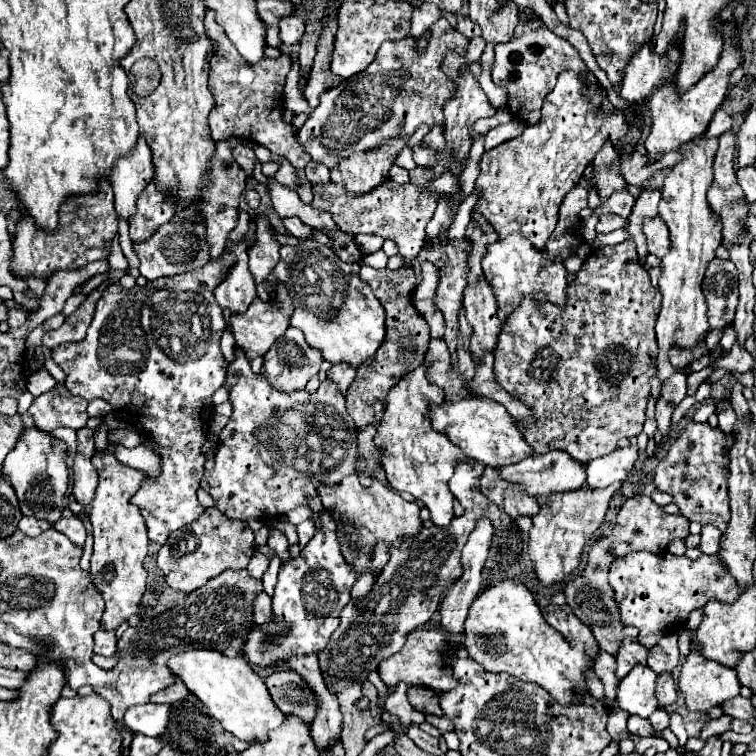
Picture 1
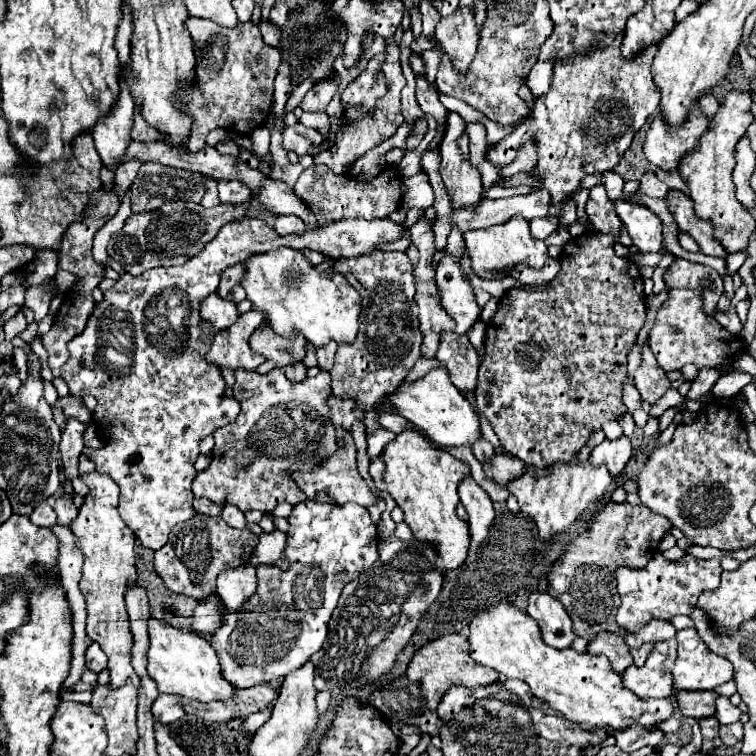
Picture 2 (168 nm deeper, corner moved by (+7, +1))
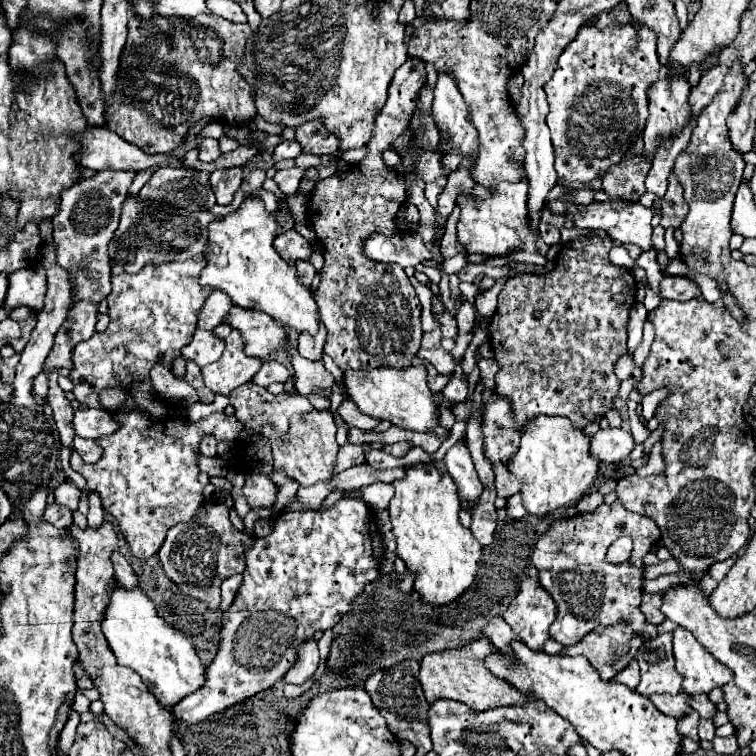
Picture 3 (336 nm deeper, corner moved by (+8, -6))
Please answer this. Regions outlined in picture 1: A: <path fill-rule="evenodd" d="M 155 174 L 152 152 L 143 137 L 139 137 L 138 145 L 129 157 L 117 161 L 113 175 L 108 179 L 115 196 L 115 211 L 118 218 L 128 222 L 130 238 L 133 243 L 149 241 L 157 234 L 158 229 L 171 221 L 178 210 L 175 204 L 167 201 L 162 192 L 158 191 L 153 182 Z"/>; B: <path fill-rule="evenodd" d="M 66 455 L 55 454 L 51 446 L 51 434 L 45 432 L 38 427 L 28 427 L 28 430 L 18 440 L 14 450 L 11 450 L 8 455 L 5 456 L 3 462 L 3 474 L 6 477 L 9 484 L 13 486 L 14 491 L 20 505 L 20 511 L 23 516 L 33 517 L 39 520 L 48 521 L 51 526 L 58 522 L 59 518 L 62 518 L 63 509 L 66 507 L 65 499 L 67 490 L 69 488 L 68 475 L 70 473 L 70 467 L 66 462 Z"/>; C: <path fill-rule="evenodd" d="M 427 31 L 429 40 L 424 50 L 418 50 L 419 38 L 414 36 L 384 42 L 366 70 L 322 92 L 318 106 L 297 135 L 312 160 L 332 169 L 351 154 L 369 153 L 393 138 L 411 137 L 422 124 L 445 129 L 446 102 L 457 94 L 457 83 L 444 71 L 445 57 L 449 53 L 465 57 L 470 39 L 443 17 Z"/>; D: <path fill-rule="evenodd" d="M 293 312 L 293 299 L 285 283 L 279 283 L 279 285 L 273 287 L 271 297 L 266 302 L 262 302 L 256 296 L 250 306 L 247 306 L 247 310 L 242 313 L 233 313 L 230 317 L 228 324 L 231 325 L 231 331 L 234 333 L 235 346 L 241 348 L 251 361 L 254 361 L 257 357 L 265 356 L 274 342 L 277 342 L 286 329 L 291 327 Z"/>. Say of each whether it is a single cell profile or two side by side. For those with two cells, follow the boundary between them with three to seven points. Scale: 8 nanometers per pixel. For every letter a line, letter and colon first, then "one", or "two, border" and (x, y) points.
A: two, border (152, 180), (138, 196), (136, 212), (128, 221)
B: one
C: one
D: one

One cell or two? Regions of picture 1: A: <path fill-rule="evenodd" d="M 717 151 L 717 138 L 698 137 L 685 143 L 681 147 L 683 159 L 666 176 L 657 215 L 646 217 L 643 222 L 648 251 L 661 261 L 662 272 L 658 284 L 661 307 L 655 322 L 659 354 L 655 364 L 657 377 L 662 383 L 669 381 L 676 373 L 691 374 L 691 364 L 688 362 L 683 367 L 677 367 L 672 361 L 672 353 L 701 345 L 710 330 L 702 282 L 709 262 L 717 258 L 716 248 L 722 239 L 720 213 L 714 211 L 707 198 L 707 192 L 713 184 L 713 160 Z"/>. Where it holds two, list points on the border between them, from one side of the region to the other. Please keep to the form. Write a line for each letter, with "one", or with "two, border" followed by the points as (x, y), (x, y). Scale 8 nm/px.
A: two, border (656, 215), (665, 223), (670, 243), (665, 256), (659, 259)

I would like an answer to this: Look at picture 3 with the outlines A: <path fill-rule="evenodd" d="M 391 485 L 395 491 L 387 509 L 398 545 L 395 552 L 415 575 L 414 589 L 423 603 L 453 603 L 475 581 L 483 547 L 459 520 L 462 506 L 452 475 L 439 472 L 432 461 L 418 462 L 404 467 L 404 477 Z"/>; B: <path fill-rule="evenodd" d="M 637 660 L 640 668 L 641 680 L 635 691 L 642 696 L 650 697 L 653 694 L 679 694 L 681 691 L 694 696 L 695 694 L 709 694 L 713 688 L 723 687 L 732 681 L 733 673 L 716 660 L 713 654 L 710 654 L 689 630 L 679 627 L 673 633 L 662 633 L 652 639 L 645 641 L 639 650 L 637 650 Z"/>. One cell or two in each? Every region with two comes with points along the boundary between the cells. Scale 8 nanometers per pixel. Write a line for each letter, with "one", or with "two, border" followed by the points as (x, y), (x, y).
A: one
B: two, border (673, 633), (672, 655), (674, 658), (674, 668), (681, 677), (681, 690)

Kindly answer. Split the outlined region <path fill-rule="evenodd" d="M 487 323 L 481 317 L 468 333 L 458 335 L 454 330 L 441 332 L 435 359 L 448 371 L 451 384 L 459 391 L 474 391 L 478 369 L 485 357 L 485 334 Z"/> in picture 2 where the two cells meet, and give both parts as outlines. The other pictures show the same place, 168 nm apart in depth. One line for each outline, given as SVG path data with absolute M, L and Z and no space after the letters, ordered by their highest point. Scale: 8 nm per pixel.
M481 317L475 321L472 327L469 328L467 337L469 337L469 342L475 348L478 354L478 360L480 364L483 362L485 357L485 334L487 334L487 323L485 323Z
M454 330L441 332L434 358L442 364L441 366L447 369L451 384L455 385L455 388L459 389L459 391L471 392L476 389L480 362L478 360L478 354L469 342L467 334L458 335Z

